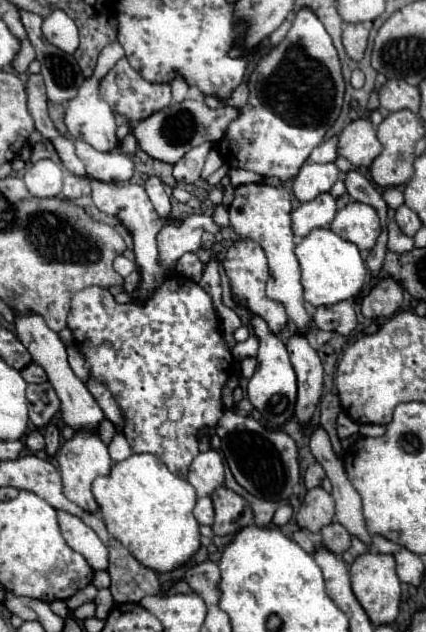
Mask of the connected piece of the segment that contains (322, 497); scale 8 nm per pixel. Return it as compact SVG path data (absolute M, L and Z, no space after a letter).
M321 486L307 492L303 506L297 512L297 522L301 528L319 532L323 526L331 524L335 516L335 502Z

